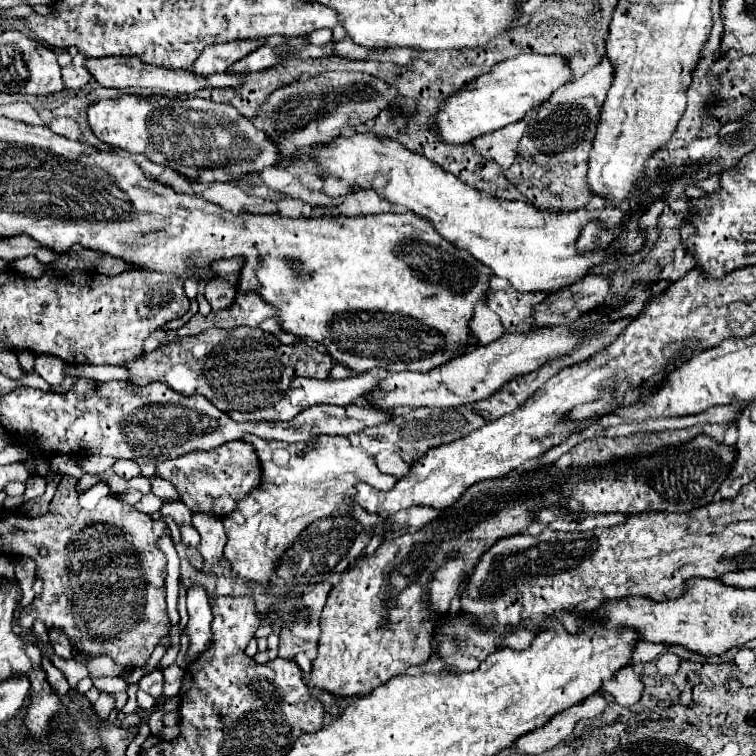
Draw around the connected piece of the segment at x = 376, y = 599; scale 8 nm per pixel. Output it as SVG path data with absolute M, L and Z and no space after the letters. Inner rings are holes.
M698 434L690 442L656 450L650 456L640 454L628 458L614 458L608 464L590 466L590 468L568 466L560 472L556 472L552 464L548 472L544 472L544 468L516 470L500 478L478 482L462 498L458 498L452 506L448 506L448 510L440 510L438 518L434 518L430 524L426 524L418 532L404 532L398 534L396 538L382 542L374 554L358 558L354 568L346 570L340 576L340 582L332 588L320 618L322 636L318 642L318 656L312 664L312 672L306 684L310 688L328 690L338 696L368 694L376 686L384 684L384 680L390 680L392 676L402 674L412 666L424 664L432 654L432 640L438 622L438 610L430 604L444 604L444 614L446 614L452 598L470 578L480 556L500 538L526 532L526 528L534 520L534 508L540 506L560 508L562 518L570 522L582 522L586 516L616 514L616 512L620 514L690 512L714 500L720 484L730 474L736 458L738 458L736 446L726 446L712 440L706 434ZM564 496L582 502L582 512L580 514L572 512L568 508L570 498Z

